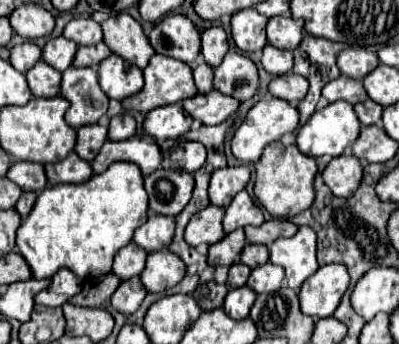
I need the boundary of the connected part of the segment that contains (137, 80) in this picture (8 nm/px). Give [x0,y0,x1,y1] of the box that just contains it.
[98,54,144,100]

